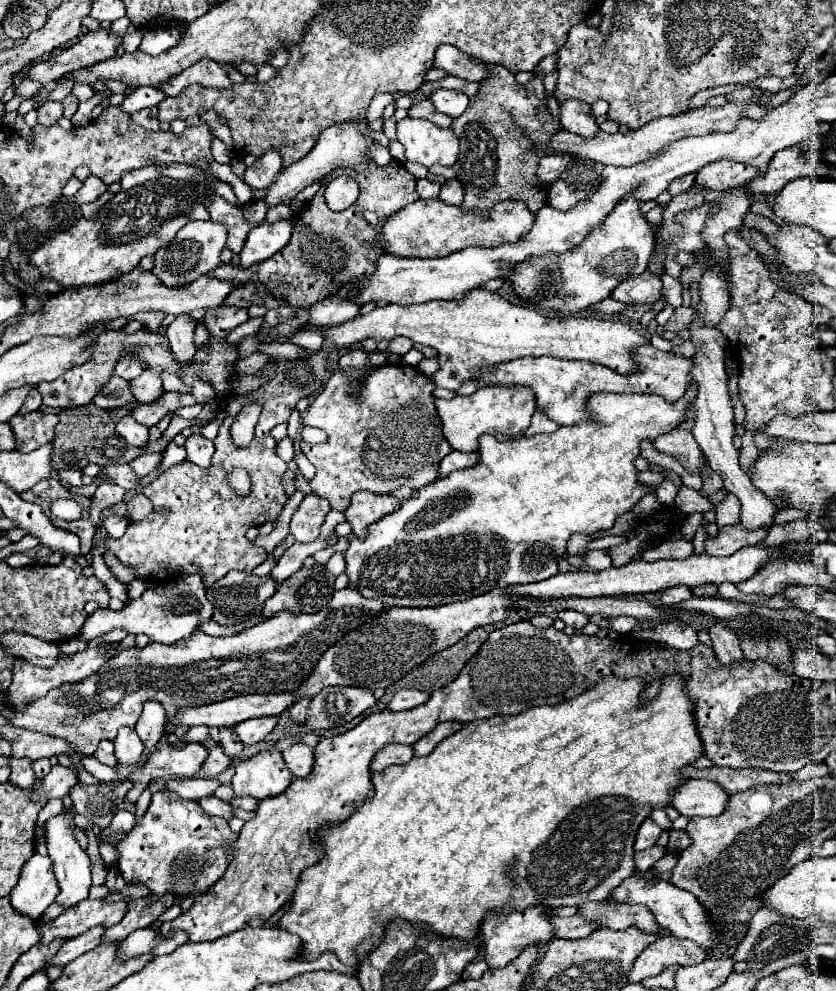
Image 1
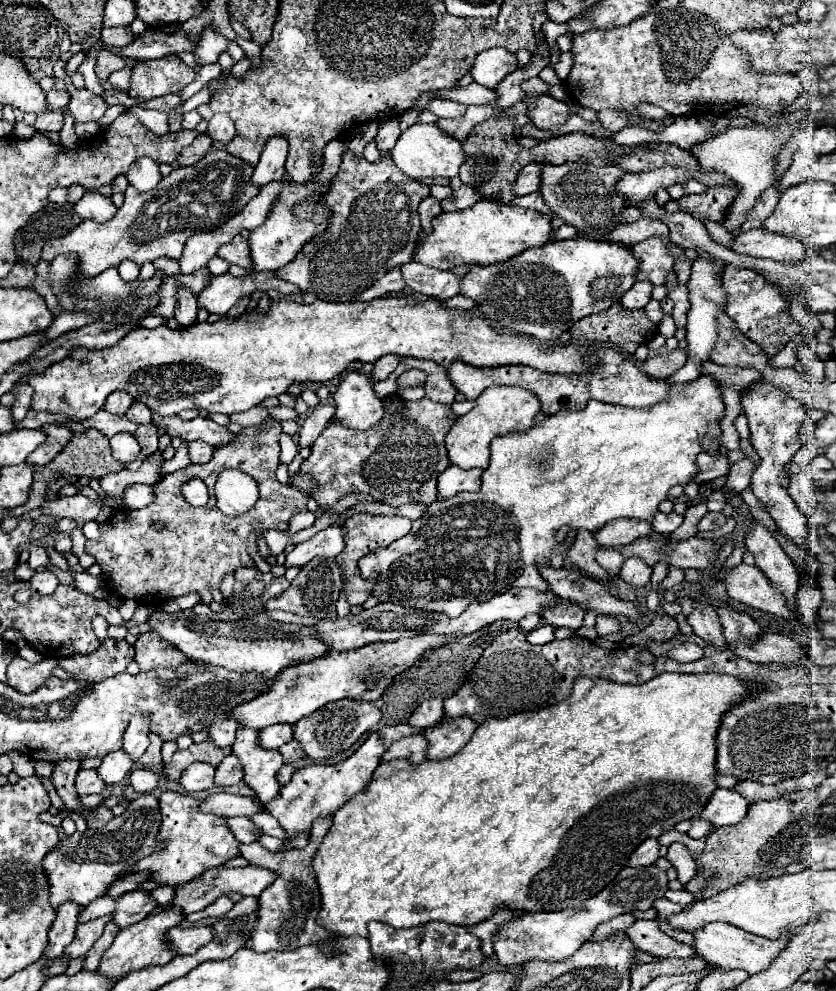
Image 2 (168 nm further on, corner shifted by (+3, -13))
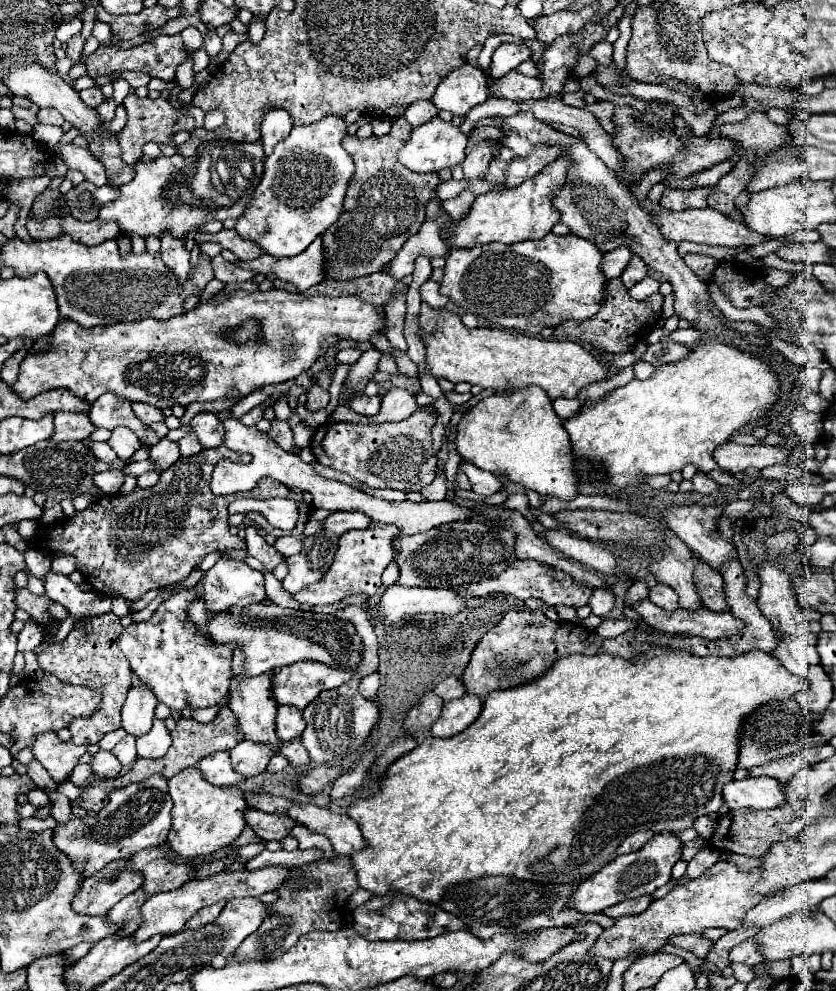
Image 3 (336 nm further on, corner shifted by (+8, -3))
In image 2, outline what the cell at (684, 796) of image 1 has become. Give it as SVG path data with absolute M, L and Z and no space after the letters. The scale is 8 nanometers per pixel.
M718 788L712 794L700 818L710 820L710 824L714 826L732 826L732 824L738 824L746 816L748 806L750 802L744 800L744 796L740 796L736 790Z

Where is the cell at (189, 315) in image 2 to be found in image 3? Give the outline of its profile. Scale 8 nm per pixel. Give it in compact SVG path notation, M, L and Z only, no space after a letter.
M161 234L161 258L183 288L183 284L191 276L189 254L187 250L183 250L183 238L171 238L171 234Z

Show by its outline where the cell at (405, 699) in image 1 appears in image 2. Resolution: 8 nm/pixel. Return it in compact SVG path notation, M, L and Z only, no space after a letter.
M430 698L418 706L418 710L408 718L408 724L424 730L424 728L438 724L442 718L444 718L444 700L442 698Z

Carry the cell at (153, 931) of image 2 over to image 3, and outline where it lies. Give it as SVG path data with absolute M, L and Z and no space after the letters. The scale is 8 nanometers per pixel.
M269 866L269 868L261 868L261 870L239 870L239 872L223 872L223 874L213 874L209 878L201 878L201 880L191 880L185 882L181 888L175 888L171 892L163 892L163 894L155 894L151 898L147 898L147 902L141 906L141 926L137 928L137 932L133 932L133 940L135 942L145 942L155 934L179 934L185 928L185 922L191 920L201 908L213 906L215 902L221 900L233 900L233 898L245 898L245 896L261 896L265 892L277 890L279 884L283 884L283 880L289 876L289 868L281 868L281 866Z

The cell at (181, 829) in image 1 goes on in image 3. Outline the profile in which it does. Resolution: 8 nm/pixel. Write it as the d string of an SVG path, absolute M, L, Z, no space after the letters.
M185 768L177 776L173 776L169 780L169 796L173 800L173 826L169 830L167 844L175 854L179 854L183 858L197 858L197 856L213 854L213 852L221 850L223 846L233 844L239 838L239 834L243 832L243 828L245 828L243 810L247 808L247 804L241 798L241 790L229 788L229 786L221 786L221 788L213 786L207 780L201 778L197 768Z

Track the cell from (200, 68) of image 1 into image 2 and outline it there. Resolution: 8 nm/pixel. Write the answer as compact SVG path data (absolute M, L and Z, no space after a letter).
M174 54L160 60L144 60L132 68L128 94L140 100L180 94L192 80L196 80L196 72Z

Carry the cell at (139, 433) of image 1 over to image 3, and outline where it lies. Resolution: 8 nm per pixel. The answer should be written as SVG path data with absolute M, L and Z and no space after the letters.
M117 426L115 430L111 430L111 438L107 440L107 444L117 452L117 456L121 460L131 458L133 452L141 448L141 442L139 442L137 434L133 430L123 428L123 426Z

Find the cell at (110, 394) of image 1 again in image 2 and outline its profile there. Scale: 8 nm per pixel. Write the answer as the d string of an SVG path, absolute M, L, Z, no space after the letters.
M134 402L134 404L130 406L130 410L126 412L126 416L128 416L130 422L136 422L136 424L146 424L146 426L152 424L152 412L150 412L150 408L148 408L146 404L142 404L142 402Z

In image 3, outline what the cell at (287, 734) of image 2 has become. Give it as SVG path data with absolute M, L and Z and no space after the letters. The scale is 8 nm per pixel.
M279 706L275 716L275 732L279 740L293 740L301 736L305 730L305 722L301 718L301 712L295 710L295 706Z

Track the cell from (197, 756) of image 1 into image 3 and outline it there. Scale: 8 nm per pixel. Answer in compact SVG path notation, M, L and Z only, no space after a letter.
M213 752L213 754L205 756L201 762L197 762L195 768L203 774L203 778L207 782L211 782L215 786L229 786L229 784L245 780L243 776L235 774L235 770L231 768L229 752Z

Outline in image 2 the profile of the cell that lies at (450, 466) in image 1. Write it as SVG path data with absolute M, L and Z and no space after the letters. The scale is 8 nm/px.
M450 464L444 474L438 476L438 492L440 498L450 498L458 492L478 492L480 490L480 480L482 470L464 470L460 466Z

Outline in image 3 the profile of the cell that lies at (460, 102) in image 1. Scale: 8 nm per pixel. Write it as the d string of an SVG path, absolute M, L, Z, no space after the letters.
M469 64L451 72L449 78L437 86L431 102L439 110L449 110L455 116L467 114L473 106L487 100L487 76L483 70L471 68Z

